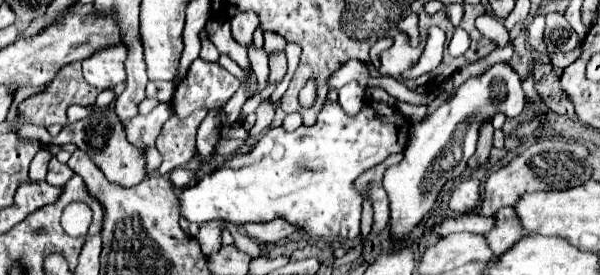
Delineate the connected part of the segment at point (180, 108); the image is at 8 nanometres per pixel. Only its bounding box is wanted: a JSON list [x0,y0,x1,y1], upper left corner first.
[173,57,239,119]

